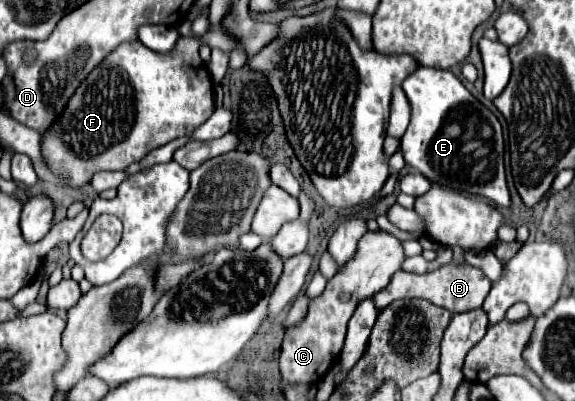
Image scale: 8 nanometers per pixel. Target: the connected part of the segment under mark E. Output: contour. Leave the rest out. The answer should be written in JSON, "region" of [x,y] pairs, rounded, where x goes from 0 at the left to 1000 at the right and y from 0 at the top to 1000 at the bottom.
{"region":[[[727,167],[720,187],[706,192],[699,222],[717,267],[713,317],[696,352],[706,411],[730,426],[755,461],[842,491],[863,516],[883,516],[887,481],[873,406],[877,347],[863,287],[786,177]]]}

